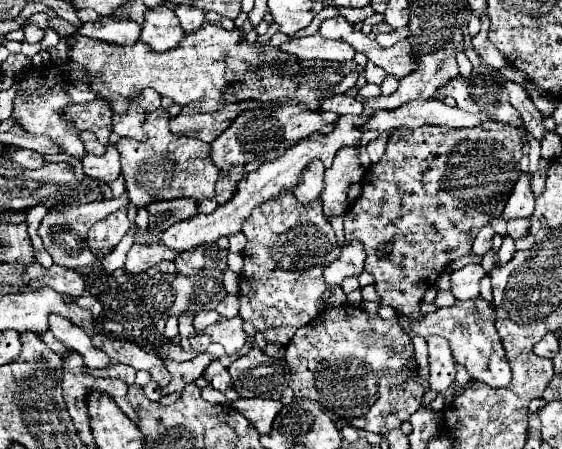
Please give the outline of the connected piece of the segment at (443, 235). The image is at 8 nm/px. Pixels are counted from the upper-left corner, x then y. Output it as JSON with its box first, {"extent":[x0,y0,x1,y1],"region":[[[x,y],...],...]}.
{"extent":[345,122,523,320],"region":[[[485,122],[481,126],[475,126],[475,128],[461,128],[461,130],[455,130],[455,128],[445,128],[445,126],[421,126],[417,130],[397,130],[391,134],[389,142],[387,142],[387,150],[383,154],[383,158],[369,166],[363,180],[361,180],[361,186],[363,186],[363,194],[359,196],[359,200],[355,204],[349,206],[349,212],[345,214],[345,238],[347,242],[349,240],[361,240],[365,244],[365,250],[367,250],[367,260],[365,260],[365,272],[373,274],[375,278],[375,290],[379,292],[381,300],[385,306],[391,306],[399,312],[403,312],[405,316],[409,316],[411,320],[421,320],[425,314],[421,314],[419,310],[419,304],[421,304],[421,298],[427,290],[427,284],[429,288],[437,282],[437,278],[441,276],[441,272],[455,260],[455,258],[461,258],[465,254],[471,252],[471,246],[473,246],[473,240],[477,236],[477,232],[493,218],[499,218],[503,208],[505,208],[505,200],[509,198],[509,192],[513,188],[513,184],[517,182],[519,178],[519,160],[523,158],[523,136],[519,132],[519,128],[515,126],[509,126],[509,124],[503,124],[503,122]]]}

